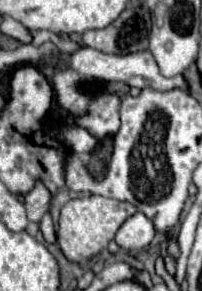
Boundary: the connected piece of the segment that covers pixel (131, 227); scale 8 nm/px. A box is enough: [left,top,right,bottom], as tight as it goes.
[115,212,155,250]

